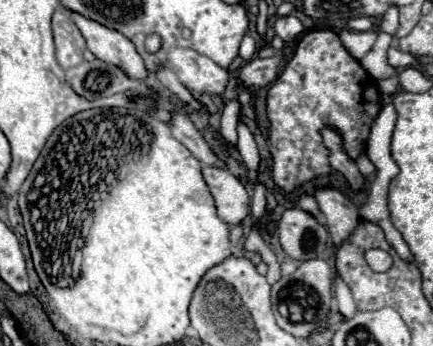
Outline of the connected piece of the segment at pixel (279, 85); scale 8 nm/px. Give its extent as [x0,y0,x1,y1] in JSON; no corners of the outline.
[267,30,381,192]

